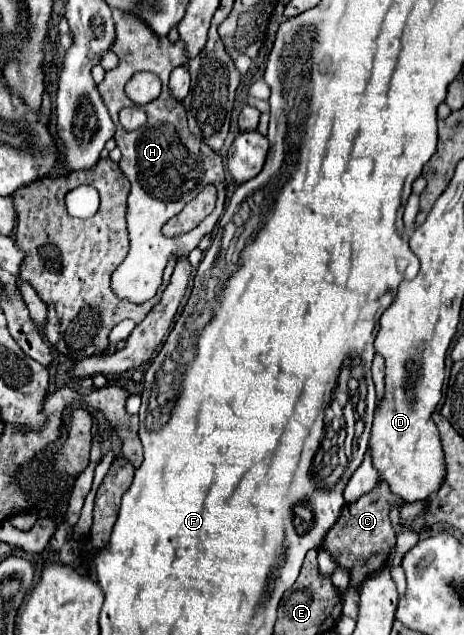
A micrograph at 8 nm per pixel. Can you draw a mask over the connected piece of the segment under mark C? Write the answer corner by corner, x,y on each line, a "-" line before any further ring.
378,481
378,485
362,495
358,501
348,503
342,507
342,513
338,521
332,525
332,529
326,533
322,545
318,549
324,549
332,555
332,559
348,571
350,575
350,587
340,595
342,599
342,613
350,619
356,619
358,615
358,595
360,595
360,585
364,583
366,577
372,573
380,571
390,555
390,551
396,545
396,527
390,521
390,509
392,507
402,507
402,497
394,495
390,487
384,481

